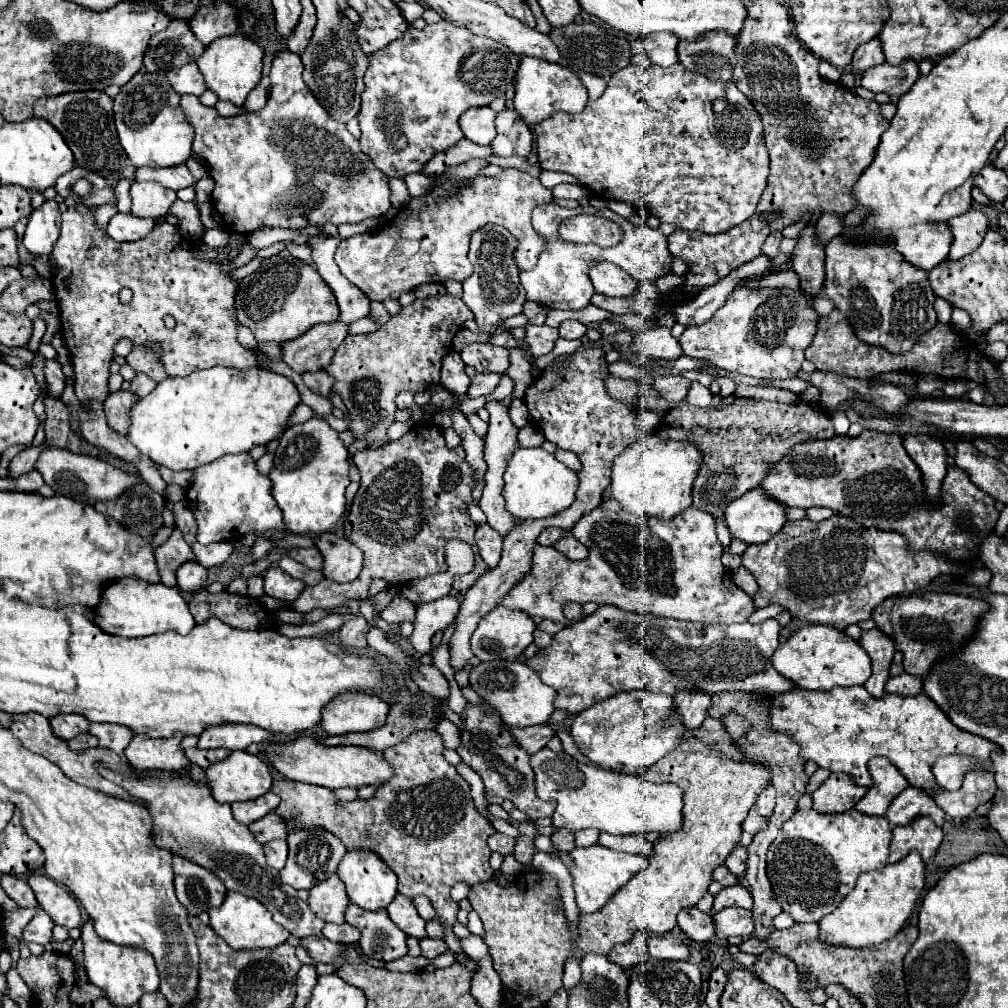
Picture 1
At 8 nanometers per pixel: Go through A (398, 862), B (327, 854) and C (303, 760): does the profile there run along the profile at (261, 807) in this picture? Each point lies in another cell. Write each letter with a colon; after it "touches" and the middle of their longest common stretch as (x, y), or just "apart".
A: touches (279, 796)
B: apart
C: apart

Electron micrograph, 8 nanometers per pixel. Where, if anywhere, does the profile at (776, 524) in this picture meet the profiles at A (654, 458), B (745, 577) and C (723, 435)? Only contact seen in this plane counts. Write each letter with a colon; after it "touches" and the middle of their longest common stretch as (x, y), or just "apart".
A: apart
B: apart
C: touches (736, 498)

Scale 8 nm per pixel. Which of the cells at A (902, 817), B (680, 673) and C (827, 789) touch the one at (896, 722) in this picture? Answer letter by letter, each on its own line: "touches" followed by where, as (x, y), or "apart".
A: touches (930, 796)
B: touches (785, 692)
C: touches (851, 778)

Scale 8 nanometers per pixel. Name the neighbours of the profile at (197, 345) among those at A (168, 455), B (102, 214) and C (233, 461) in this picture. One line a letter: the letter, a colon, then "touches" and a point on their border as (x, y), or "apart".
A: touches (211, 367)
B: touches (97, 221)
C: apart

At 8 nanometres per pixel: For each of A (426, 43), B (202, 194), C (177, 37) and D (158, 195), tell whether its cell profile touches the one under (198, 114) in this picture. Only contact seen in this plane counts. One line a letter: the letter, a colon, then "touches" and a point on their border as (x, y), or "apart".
A: touches (371, 159)
B: touches (214, 185)
C: apart
D: apart

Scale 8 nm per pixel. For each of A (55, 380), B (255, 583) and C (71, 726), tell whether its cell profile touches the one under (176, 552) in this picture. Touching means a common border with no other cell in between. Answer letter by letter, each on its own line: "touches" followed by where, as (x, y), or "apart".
A: apart
B: apart
C: apart

